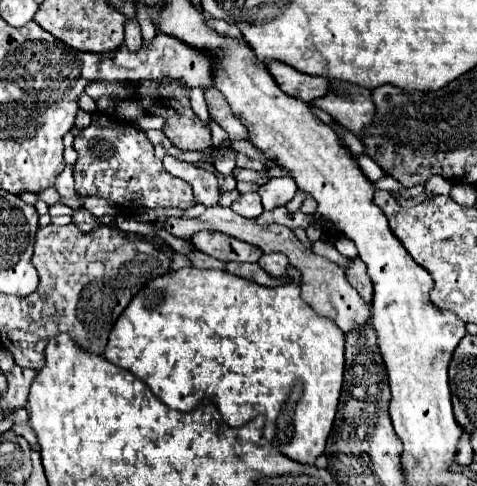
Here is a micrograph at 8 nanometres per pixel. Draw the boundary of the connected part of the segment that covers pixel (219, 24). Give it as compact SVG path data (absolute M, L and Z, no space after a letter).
M210 18L208 20L208 24L218 32L218 34L224 34L224 36L234 36L234 38L242 38L242 32L240 30L236 30L236 26L232 26L230 22L226 22L226 20L214 20L214 18Z

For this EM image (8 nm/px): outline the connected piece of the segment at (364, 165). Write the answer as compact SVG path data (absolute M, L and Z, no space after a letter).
M358 156L358 164L360 164L360 168L362 168L362 172L372 180L372 182L378 182L380 178L384 178L384 172L382 172L382 168L372 160L372 158L368 158L368 156Z

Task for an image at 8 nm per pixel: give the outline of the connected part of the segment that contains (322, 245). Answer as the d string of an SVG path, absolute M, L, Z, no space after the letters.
M316 240L316 242L312 244L312 252L320 254L320 256L324 256L324 258L336 262L336 264L340 264L342 268L346 268L346 258L334 248L334 244L328 244L328 242L324 242L324 240Z

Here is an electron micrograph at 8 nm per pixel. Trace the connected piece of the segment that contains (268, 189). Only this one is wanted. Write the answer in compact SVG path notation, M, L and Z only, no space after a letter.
M290 176L272 178L268 184L258 188L264 210L274 210L278 206L288 204L294 198L296 192L298 192L298 188L296 188L296 184L294 184L294 180Z

